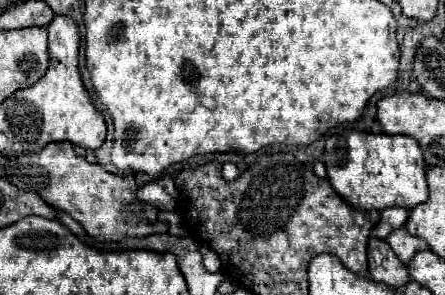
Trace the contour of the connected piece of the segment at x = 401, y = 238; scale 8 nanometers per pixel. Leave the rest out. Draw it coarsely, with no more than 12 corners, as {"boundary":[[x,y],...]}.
{"boundary":[[405,226],[387,236],[389,246],[405,264],[415,252],[427,250],[425,240]]}

